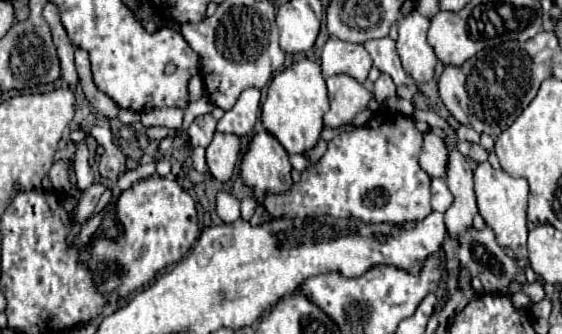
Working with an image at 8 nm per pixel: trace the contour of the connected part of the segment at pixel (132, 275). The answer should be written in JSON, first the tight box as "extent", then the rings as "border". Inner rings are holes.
{"extent":[90,177,200,297],"border":[[[148,177],[122,191],[116,205],[116,215],[124,233],[118,241],[94,241],[94,257],[90,267],[104,269],[104,261],[122,265],[122,273],[100,279],[100,291],[118,297],[126,297],[134,289],[148,283],[160,269],[180,261],[200,237],[194,199],[174,179],[168,177]]]}

